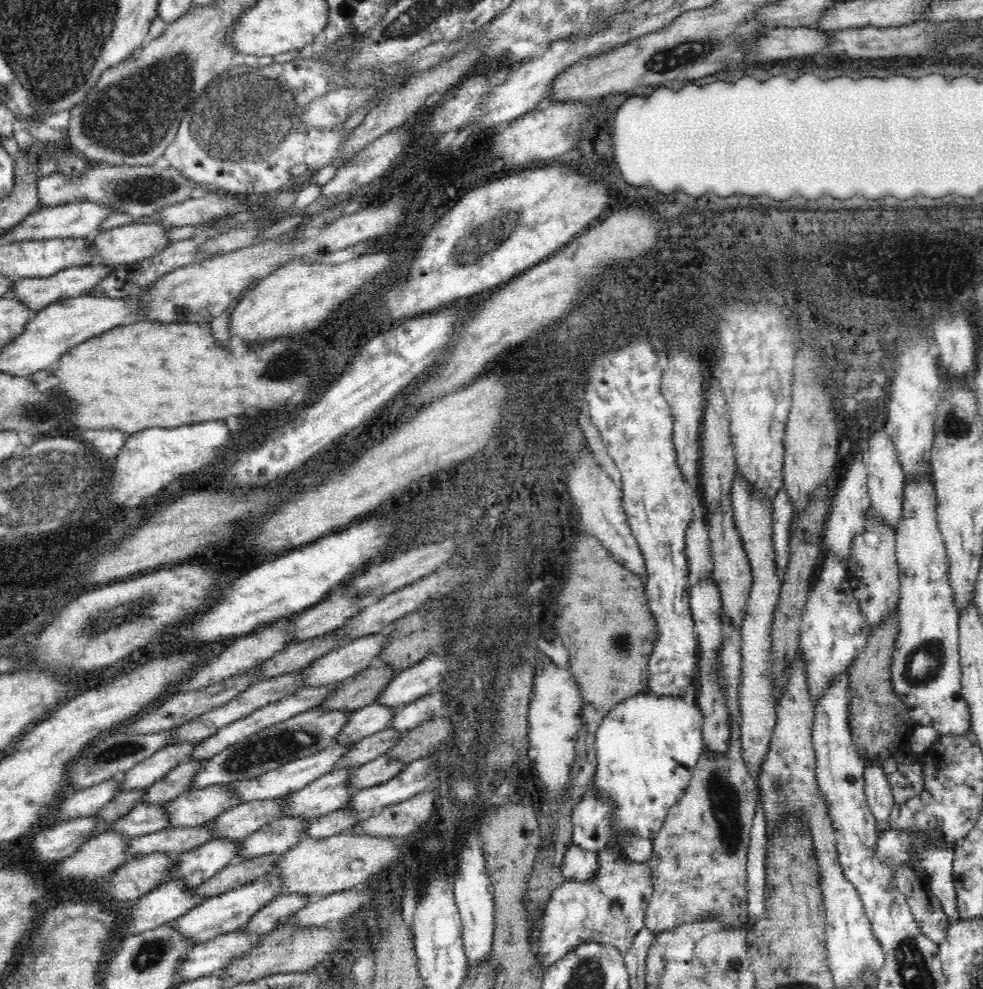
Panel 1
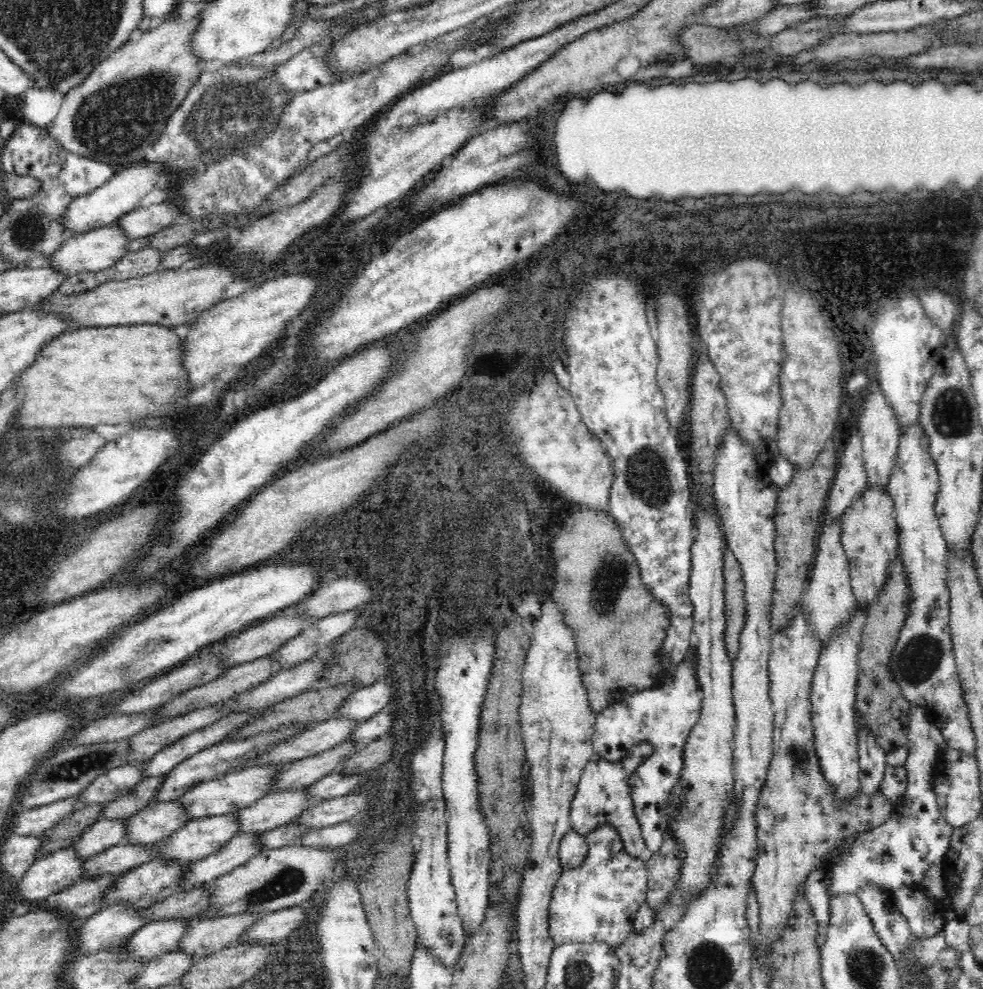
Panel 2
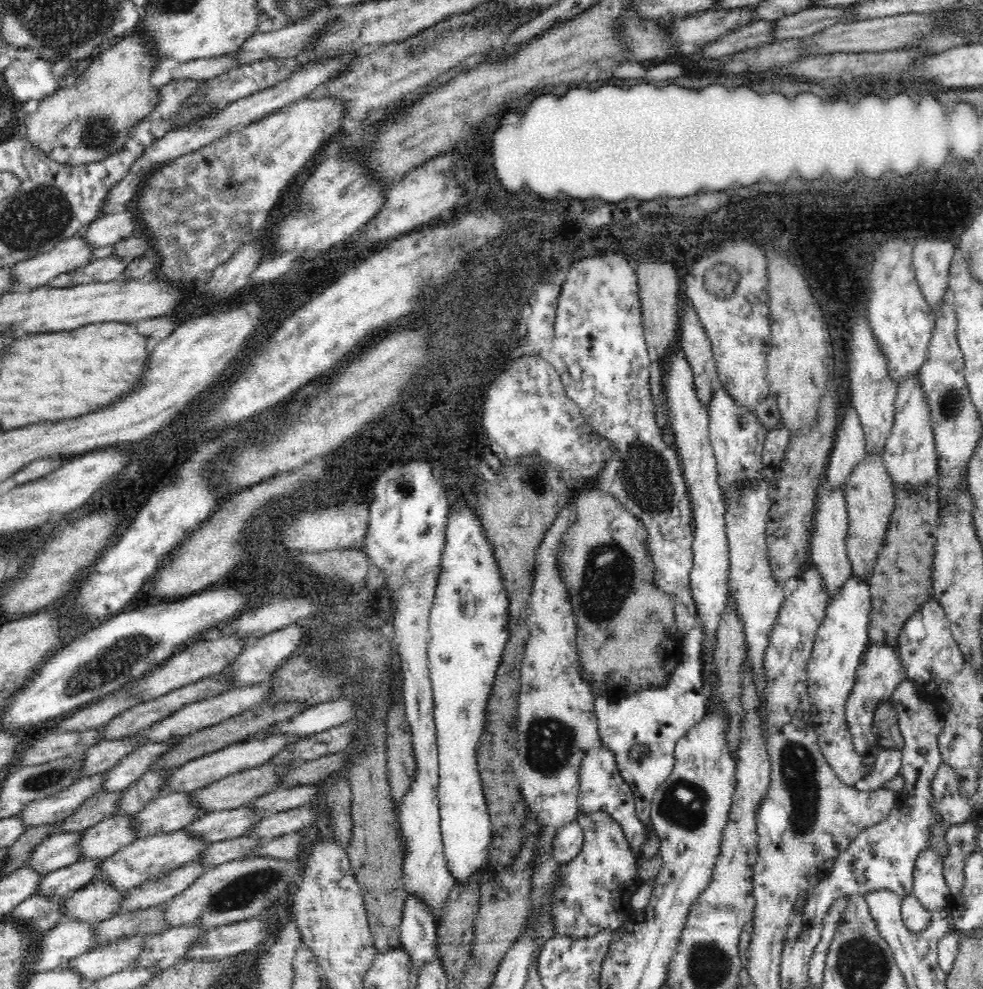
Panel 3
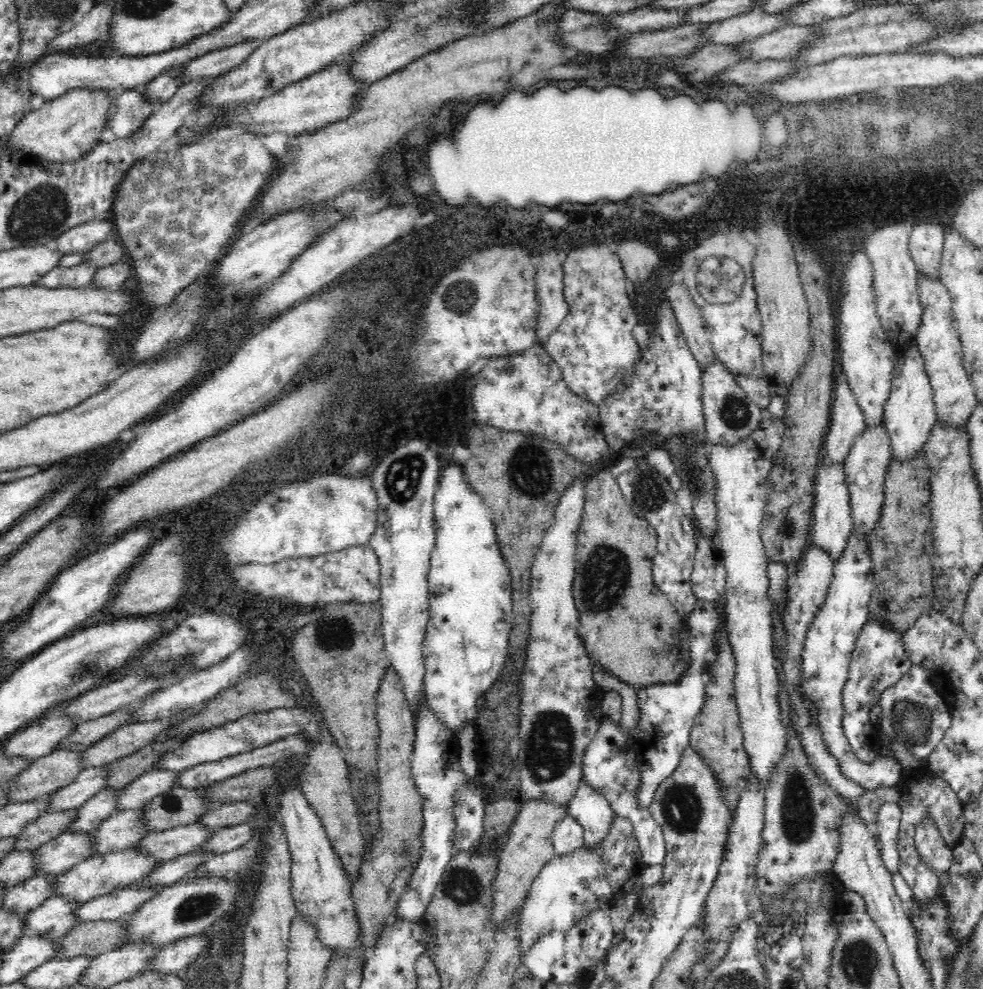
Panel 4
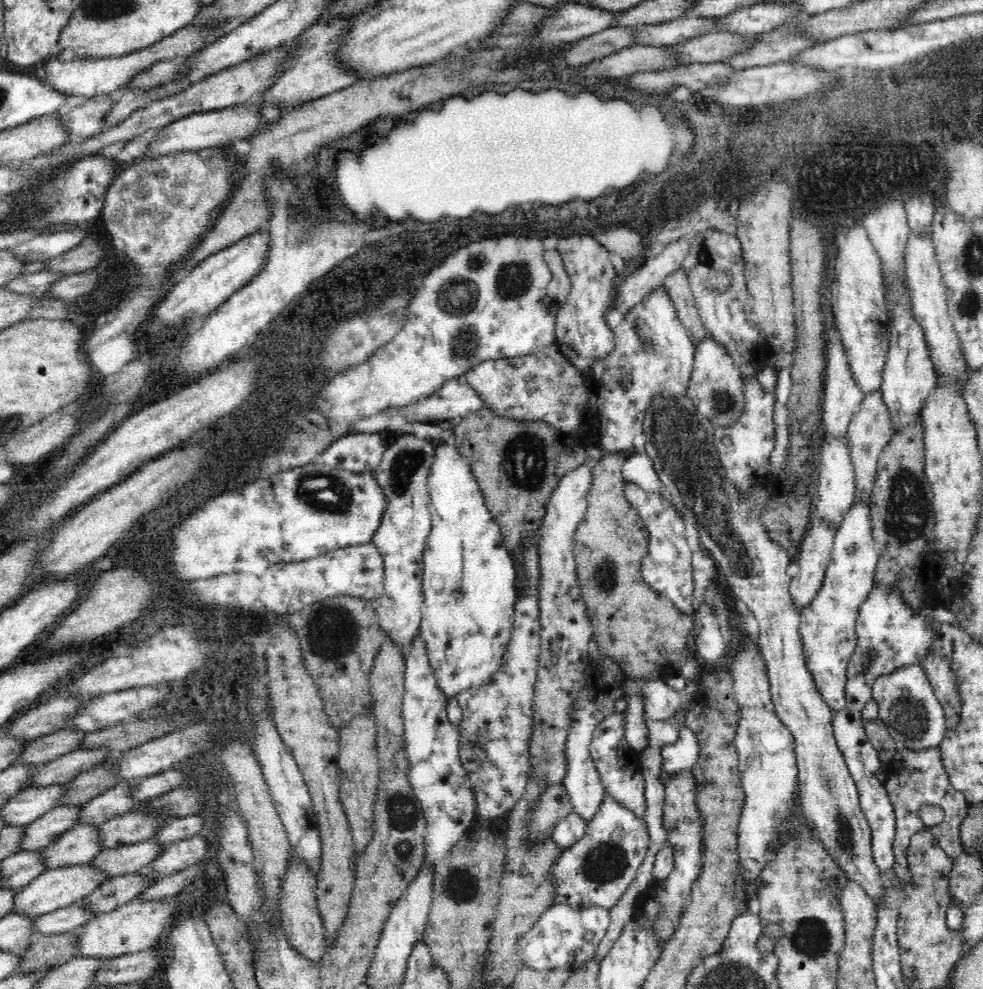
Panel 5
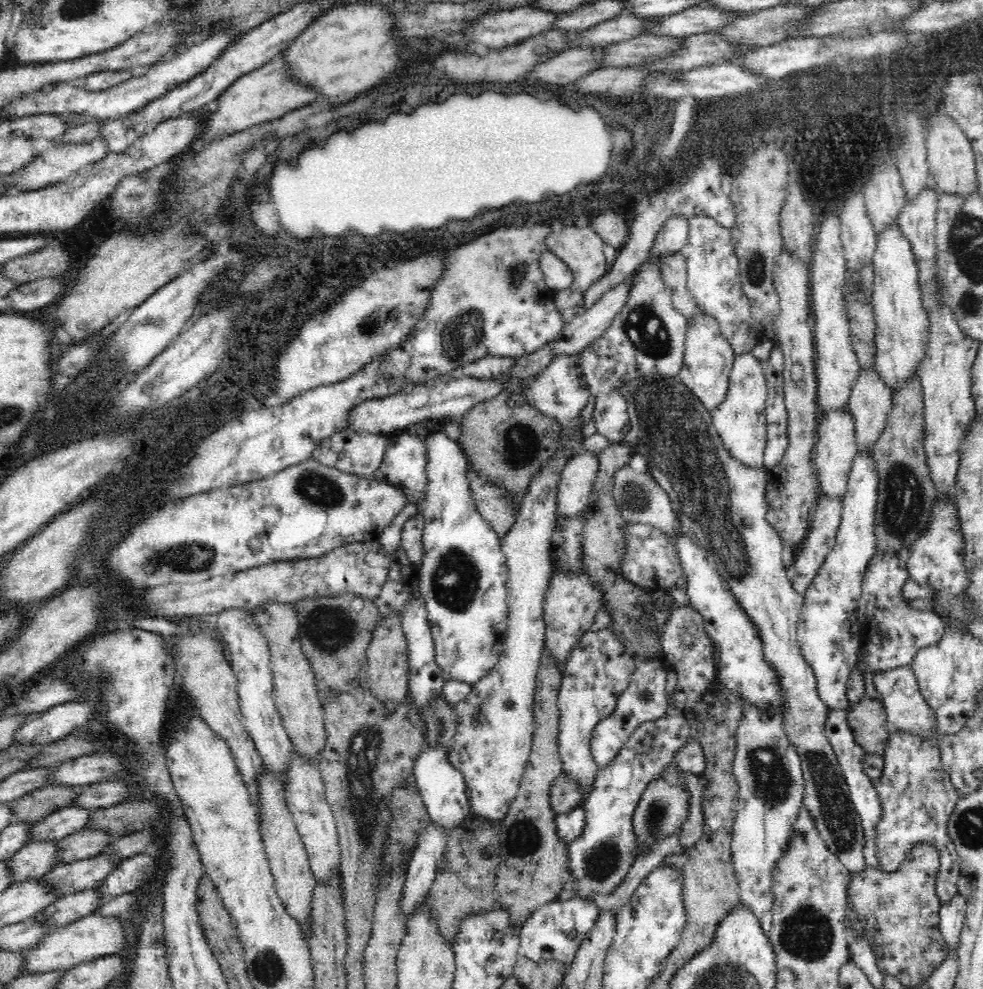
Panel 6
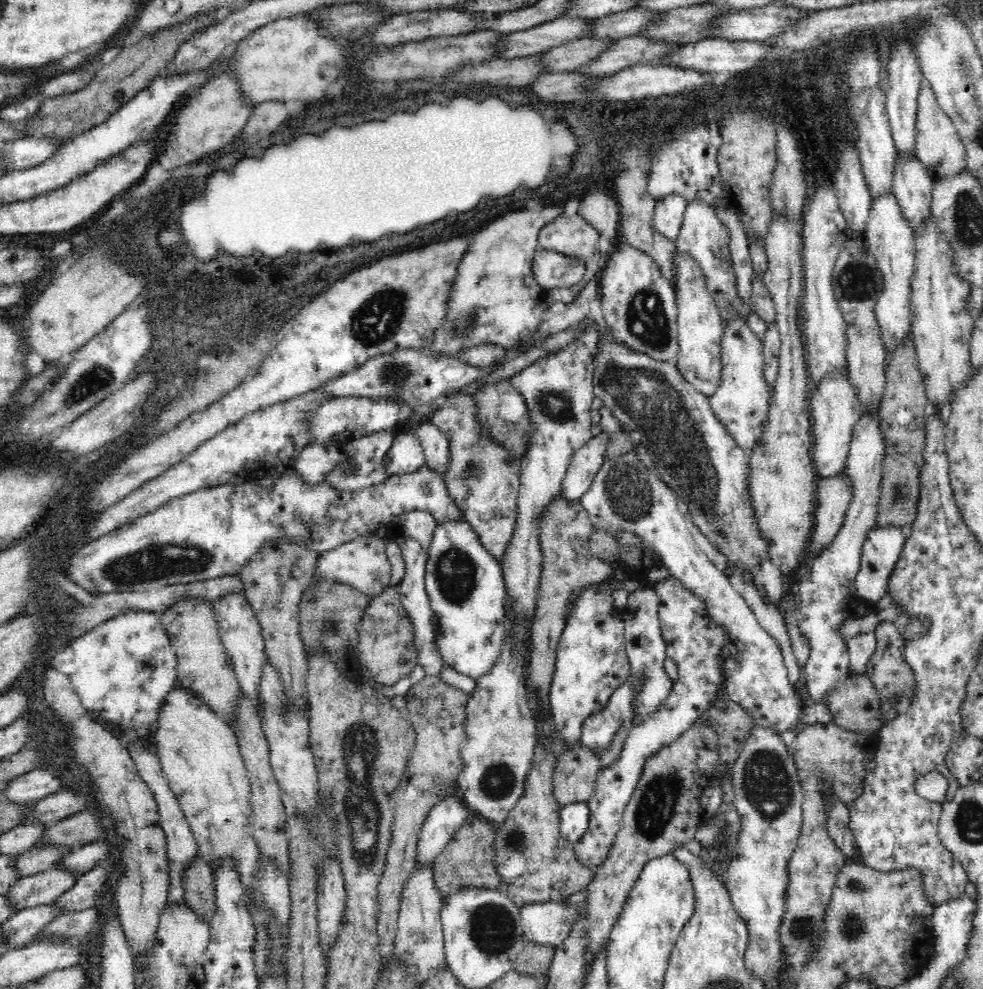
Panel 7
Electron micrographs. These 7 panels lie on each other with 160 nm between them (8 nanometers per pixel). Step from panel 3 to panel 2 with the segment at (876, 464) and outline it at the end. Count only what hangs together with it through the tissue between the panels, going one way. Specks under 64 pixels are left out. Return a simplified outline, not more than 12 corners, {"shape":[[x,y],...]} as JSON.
{"shape":[[868,485],[841,518],[852,592],[872,606],[899,551],[892,498]]}

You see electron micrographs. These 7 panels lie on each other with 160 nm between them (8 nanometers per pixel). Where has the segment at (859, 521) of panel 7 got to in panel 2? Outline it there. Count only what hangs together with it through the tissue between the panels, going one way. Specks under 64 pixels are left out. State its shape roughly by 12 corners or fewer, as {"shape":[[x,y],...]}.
{"shape":[[867,612],[821,648],[811,686],[820,769],[861,790],[855,702]]}

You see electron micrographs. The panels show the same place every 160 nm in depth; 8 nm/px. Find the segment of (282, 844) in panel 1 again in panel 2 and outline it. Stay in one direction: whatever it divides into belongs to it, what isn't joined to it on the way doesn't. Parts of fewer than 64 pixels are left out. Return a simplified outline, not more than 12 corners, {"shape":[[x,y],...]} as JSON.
{"shape":[[240,833],[191,861],[179,882],[196,889],[264,849],[262,833]]}

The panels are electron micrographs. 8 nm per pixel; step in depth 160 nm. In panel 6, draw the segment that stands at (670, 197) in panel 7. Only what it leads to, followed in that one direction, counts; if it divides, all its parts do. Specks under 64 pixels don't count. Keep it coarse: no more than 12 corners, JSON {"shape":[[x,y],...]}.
{"shape":[[670,215],[657,232],[650,261],[680,251],[689,220]]}

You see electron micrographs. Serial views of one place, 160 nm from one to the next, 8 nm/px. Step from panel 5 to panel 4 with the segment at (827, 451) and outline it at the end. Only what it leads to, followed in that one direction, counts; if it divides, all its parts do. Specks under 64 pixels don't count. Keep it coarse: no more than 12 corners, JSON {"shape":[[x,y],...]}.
{"shape":[[844,466],[817,470],[812,544],[834,563],[853,532]]}

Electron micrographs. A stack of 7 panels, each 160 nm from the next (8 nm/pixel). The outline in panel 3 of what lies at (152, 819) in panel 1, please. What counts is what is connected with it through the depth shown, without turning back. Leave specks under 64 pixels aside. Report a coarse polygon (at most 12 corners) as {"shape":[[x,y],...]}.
{"shape":[[81,832],[51,834],[25,866],[44,875],[81,860]]}

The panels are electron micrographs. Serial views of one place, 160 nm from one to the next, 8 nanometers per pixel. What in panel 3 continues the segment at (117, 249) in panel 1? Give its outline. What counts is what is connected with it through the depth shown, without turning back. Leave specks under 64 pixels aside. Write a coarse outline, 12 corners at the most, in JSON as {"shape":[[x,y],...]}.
{"shape":[[77,234],[8,269],[35,289],[88,264],[96,246]]}

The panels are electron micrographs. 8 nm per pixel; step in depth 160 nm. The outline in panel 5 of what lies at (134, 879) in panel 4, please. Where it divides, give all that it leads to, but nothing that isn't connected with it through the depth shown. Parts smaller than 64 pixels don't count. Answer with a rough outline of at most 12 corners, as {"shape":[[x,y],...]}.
{"shape":[[89,863],[44,871],[16,890],[10,912],[70,906],[112,876]]}

